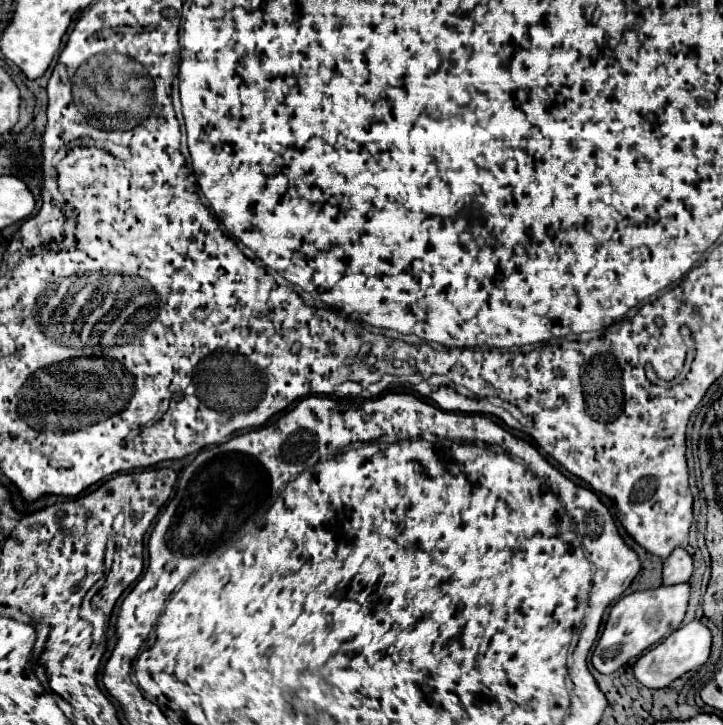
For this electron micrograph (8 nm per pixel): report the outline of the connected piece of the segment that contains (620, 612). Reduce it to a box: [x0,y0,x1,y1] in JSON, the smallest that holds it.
[591,583,689,675]

